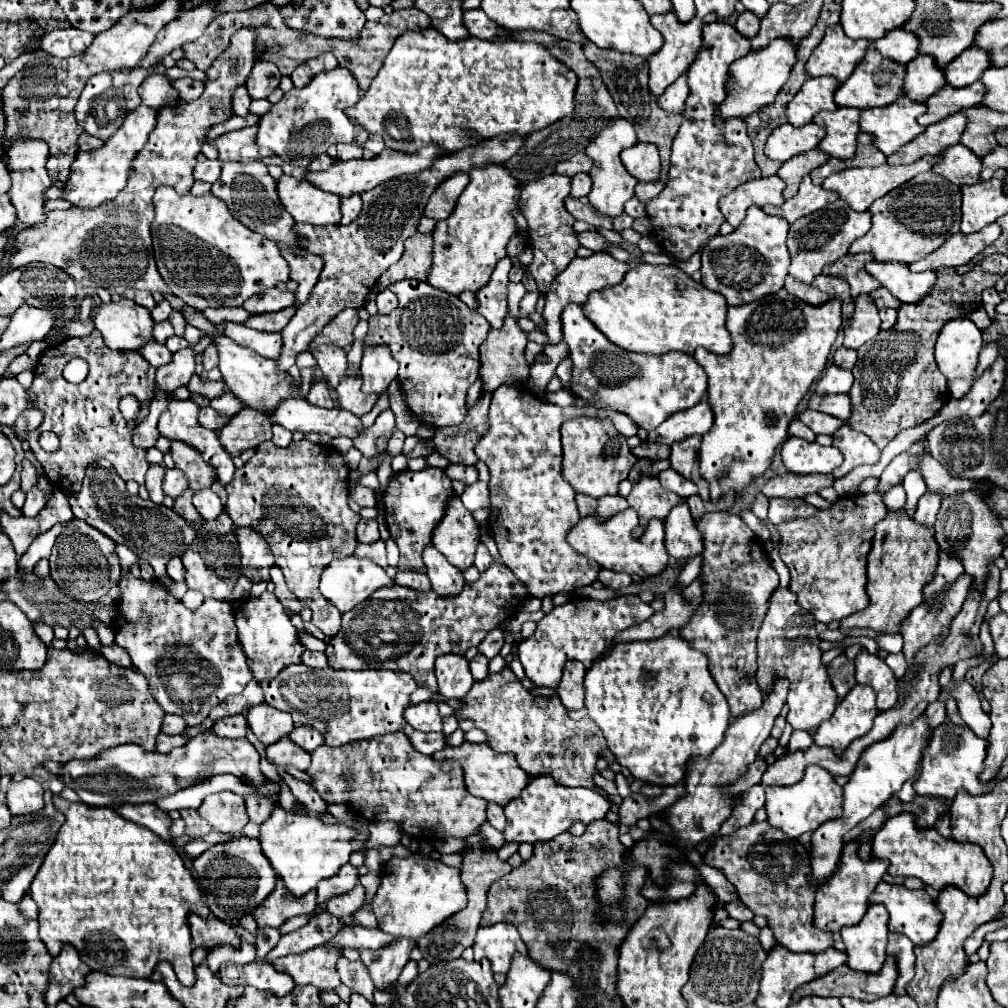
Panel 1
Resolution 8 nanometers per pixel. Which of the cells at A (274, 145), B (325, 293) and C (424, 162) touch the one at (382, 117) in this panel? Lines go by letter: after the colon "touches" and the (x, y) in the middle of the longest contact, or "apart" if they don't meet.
A: touches (349, 108)
B: touches (485, 140)
C: touches (418, 150)

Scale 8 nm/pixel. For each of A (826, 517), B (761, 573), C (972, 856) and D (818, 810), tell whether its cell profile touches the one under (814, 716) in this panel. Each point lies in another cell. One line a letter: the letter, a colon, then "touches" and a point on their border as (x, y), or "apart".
A: touches (800, 605)
B: touches (756, 640)
C: apart
D: apart

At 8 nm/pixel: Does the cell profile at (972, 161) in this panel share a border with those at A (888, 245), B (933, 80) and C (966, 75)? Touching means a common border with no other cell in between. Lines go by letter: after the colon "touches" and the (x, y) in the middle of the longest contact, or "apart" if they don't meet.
A: touches (946, 179)
B: apart
C: apart

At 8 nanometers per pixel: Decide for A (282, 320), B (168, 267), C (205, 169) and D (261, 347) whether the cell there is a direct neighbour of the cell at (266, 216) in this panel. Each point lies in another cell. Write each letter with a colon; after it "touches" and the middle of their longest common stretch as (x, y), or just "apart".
A: apart
B: touches (243, 223)
C: touches (219, 175)
D: apart

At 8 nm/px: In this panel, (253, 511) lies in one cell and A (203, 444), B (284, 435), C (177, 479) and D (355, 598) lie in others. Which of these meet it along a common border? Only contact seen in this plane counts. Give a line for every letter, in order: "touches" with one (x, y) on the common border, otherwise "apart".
A: touches (232, 477)
B: touches (281, 447)
C: apart
D: touches (319, 583)

